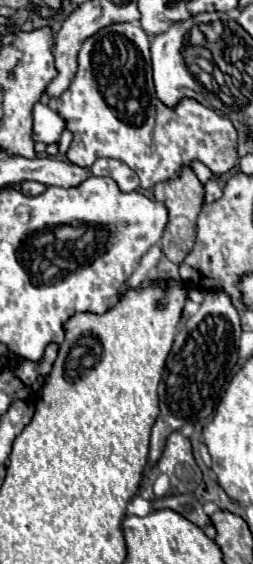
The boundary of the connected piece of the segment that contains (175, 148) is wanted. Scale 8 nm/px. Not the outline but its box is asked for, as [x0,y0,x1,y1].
[55,23,237,189]

